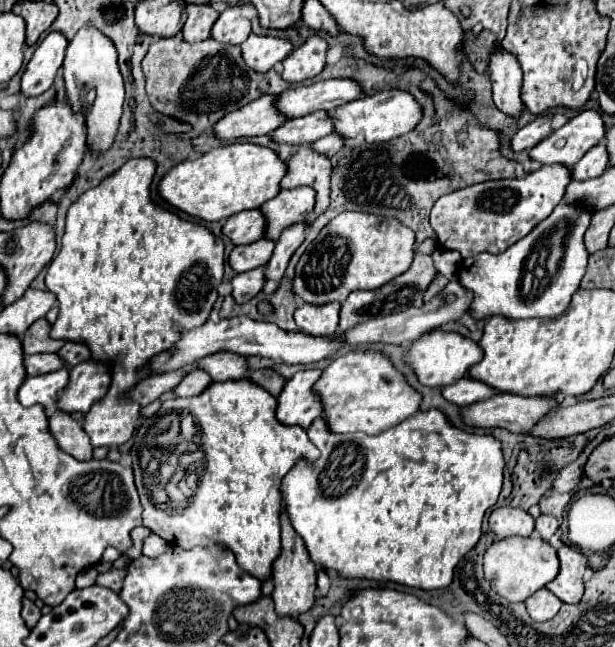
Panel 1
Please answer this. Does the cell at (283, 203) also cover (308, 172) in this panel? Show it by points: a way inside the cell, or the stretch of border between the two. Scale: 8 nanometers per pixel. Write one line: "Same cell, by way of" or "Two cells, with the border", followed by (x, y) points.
Two cells, with the border (281, 190), (292, 190), (292, 188), (299, 187), (313, 188), (316, 201), (314, 202), (312, 213), (309, 213), (309, 216), (305, 217), (304, 221)

